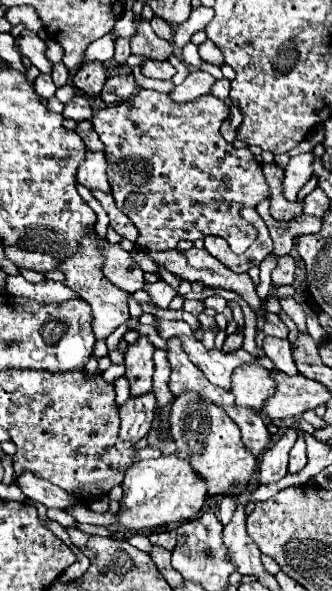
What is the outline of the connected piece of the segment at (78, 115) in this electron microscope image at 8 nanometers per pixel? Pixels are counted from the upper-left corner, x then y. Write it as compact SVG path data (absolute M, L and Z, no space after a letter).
M76 95L70 103L66 103L66 109L62 113L66 119L74 119L74 121L84 121L92 117L92 107L88 103L86 95Z

